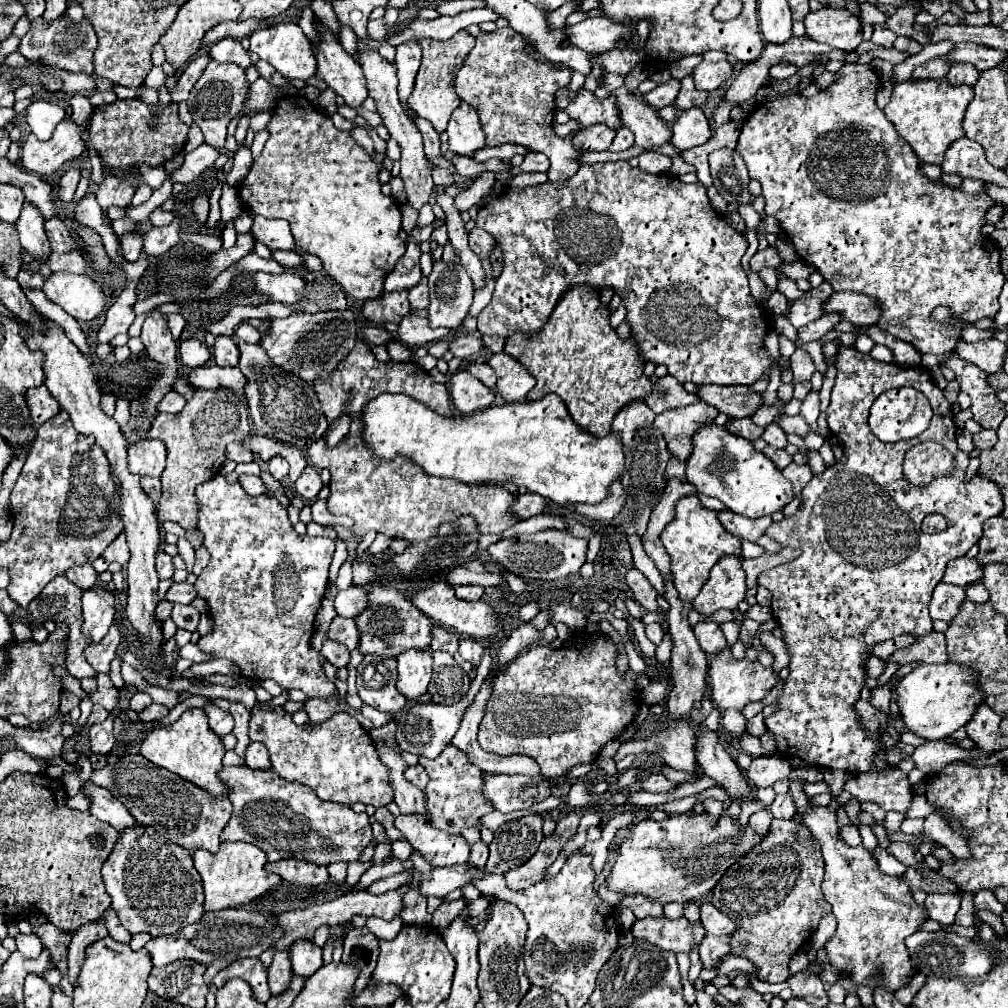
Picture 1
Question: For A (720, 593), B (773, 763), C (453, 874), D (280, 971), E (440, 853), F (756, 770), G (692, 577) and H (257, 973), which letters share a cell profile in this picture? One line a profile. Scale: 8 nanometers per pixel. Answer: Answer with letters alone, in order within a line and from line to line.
A
B F
C
D
E
G
H

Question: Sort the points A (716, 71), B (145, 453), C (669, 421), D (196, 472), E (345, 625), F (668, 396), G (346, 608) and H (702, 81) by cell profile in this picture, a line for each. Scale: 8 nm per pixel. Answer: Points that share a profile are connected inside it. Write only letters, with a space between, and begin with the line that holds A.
A H
B
C
D
E
F
G

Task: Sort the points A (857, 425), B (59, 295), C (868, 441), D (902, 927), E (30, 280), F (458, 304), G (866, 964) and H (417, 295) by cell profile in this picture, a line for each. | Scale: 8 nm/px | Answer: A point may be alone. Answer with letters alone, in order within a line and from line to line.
A C
B
D G
E
F
H

